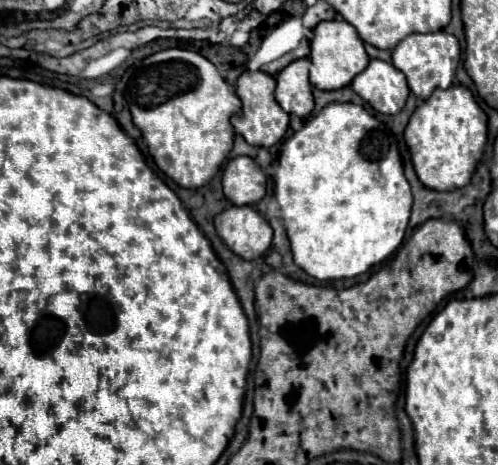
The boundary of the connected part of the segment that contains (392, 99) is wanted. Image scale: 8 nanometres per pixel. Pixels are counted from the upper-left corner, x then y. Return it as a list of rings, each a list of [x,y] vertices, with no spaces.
[[[371,60],[369,66],[353,78],[351,88],[381,114],[397,114],[409,96],[405,74],[383,60]]]

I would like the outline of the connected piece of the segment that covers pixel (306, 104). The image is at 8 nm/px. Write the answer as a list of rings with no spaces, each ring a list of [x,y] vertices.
[[[301,58],[291,62],[287,68],[283,68],[275,78],[279,78],[279,86],[275,90],[275,100],[279,102],[279,106],[287,112],[287,114],[295,114],[295,116],[309,116],[313,110],[313,88],[309,82],[309,58]]]

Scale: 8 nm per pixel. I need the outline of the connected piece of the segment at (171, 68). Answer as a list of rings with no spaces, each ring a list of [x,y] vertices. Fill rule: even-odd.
[[[181,48],[151,54],[135,70],[125,100],[155,164],[179,186],[201,188],[219,172],[233,148],[231,116],[241,112],[241,100],[207,58]]]

